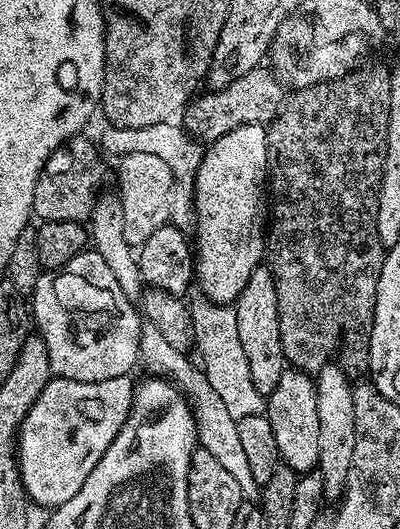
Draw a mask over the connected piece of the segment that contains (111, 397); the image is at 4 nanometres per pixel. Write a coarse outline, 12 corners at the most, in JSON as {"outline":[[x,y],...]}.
{"outline":[[52,377],[19,426],[23,491],[73,500],[131,415],[130,377]]}

